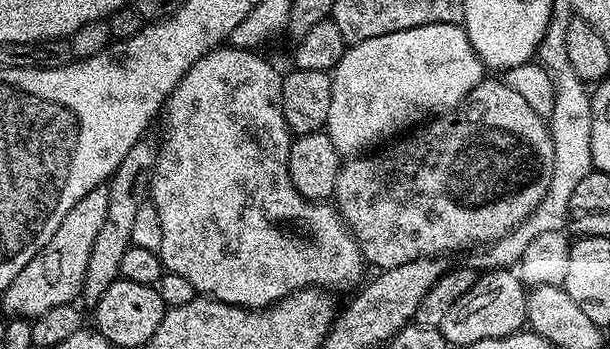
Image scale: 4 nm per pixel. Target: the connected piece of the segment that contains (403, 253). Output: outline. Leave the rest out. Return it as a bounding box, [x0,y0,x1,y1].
[331,77,555,271]

